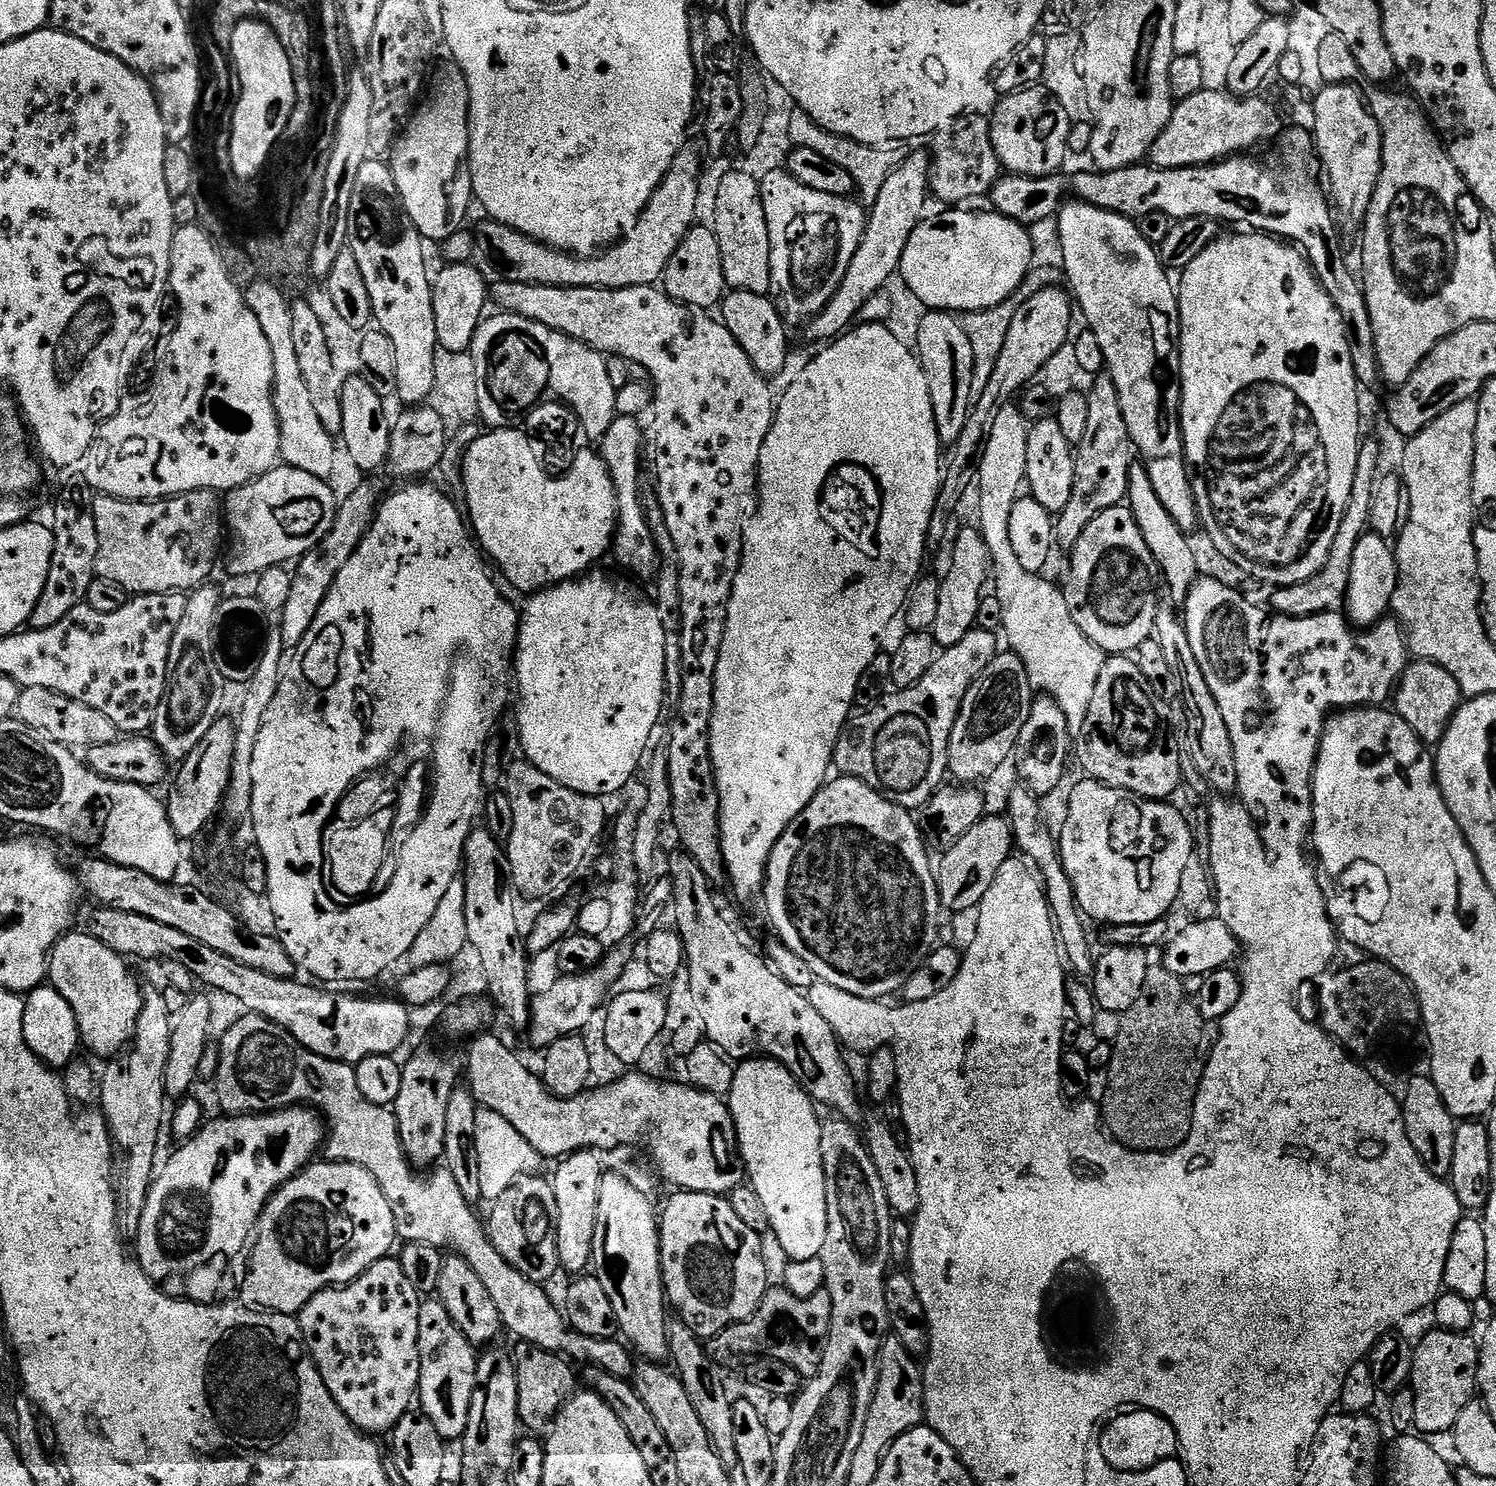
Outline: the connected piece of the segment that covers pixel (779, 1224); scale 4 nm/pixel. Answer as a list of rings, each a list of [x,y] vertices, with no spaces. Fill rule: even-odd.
[[[753,1058],[745,1060],[732,1073],[732,1090],[726,1097],[726,1103],[732,1112],[736,1123],[736,1147],[740,1149],[740,1159],[744,1162],[744,1171],[750,1181],[750,1187],[762,1198],[762,1206],[766,1206],[766,1218],[771,1235],[776,1235],[782,1251],[788,1255],[789,1261],[815,1260],[820,1255],[822,1246],[826,1242],[826,1230],[828,1229],[828,1215],[826,1214],[826,1174],[824,1173],[824,1159],[822,1158],[822,1134],[820,1126],[822,1116],[819,1116],[817,1105],[814,1103],[801,1084],[793,1078],[785,1064],[779,1064],[776,1060],[767,1058]]]

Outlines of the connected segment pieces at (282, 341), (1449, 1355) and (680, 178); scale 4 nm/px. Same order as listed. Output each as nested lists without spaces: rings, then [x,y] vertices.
[[[263,278],[256,280],[248,288],[245,287],[244,300],[258,318],[274,357],[275,386],[272,388],[272,396],[275,399],[275,412],[279,420],[281,459],[289,467],[304,470],[320,479],[329,479],[336,464],[338,446],[335,437],[326,432],[318,419],[309,391],[306,389],[292,341],[291,305],[285,300],[283,289],[279,285]]]
[[[1433,1330],[1424,1335],[1415,1345],[1412,1354],[1412,1379],[1410,1389],[1414,1392],[1415,1431],[1428,1438],[1436,1438],[1439,1432],[1451,1433],[1458,1422],[1458,1414],[1467,1404],[1473,1403],[1478,1392],[1480,1378],[1480,1345],[1471,1335],[1462,1332]]]
[[[685,143],[682,150],[670,162],[670,170],[666,170],[666,178],[654,190],[650,202],[642,210],[642,214],[637,218],[634,226],[629,228],[617,243],[611,245],[603,252],[598,252],[589,256],[575,256],[571,253],[552,249],[547,244],[542,244],[536,240],[522,235],[514,229],[498,223],[491,218],[484,219],[478,228],[475,227],[476,252],[483,256],[487,264],[499,273],[498,276],[506,281],[518,282],[519,284],[530,285],[552,285],[559,288],[604,288],[604,289],[624,289],[634,286],[655,285],[662,277],[674,254],[681,248],[682,238],[695,225],[696,207],[700,204],[700,175],[704,172],[704,156],[701,145]]]

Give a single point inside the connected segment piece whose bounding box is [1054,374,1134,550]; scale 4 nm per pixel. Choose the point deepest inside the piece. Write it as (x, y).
(1104, 459)

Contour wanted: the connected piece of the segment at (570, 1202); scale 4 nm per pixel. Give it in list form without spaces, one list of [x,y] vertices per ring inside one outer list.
[[[595,1151],[574,1152],[559,1161],[556,1173],[550,1176],[556,1203],[556,1227],[554,1235],[558,1246],[558,1258],[561,1269],[566,1273],[584,1274],[592,1264],[592,1247],[594,1246],[594,1230],[598,1222],[598,1194],[602,1186],[602,1178],[606,1171],[600,1165],[601,1157]]]

